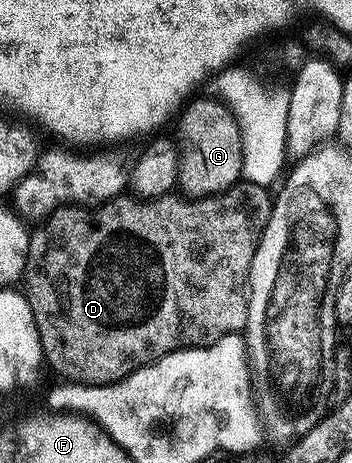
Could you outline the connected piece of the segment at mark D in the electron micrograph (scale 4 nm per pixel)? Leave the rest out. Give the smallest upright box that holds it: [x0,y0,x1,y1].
[25,182,273,384]

